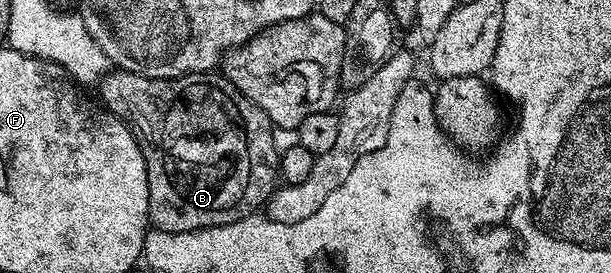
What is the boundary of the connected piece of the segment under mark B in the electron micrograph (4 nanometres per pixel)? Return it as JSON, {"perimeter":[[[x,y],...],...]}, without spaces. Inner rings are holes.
{"perimeter":[[[115,68],[103,75],[97,89],[99,89],[100,96],[103,97],[101,99],[102,105],[111,113],[118,114],[135,134],[135,139],[139,141],[139,147],[145,156],[145,164],[147,165],[147,183],[149,184],[149,212],[147,217],[154,229],[180,234],[181,232],[204,230],[210,226],[228,226],[230,222],[242,222],[247,215],[256,213],[275,193],[279,178],[279,156],[281,153],[280,147],[275,147],[276,131],[272,127],[269,116],[265,116],[265,112],[245,97],[228,78],[215,72],[183,74],[180,78],[150,78]]]}

